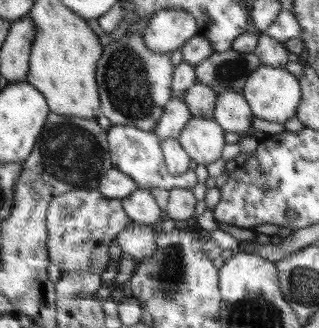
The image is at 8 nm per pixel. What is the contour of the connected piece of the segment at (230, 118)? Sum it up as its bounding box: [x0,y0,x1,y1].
[212,90,253,134]

